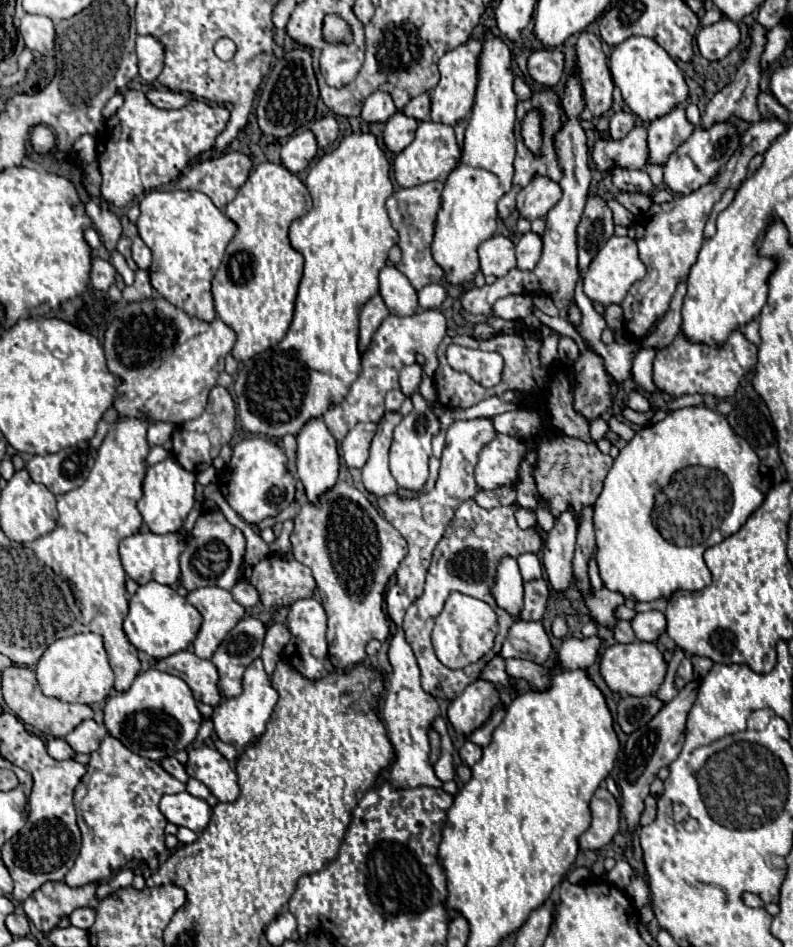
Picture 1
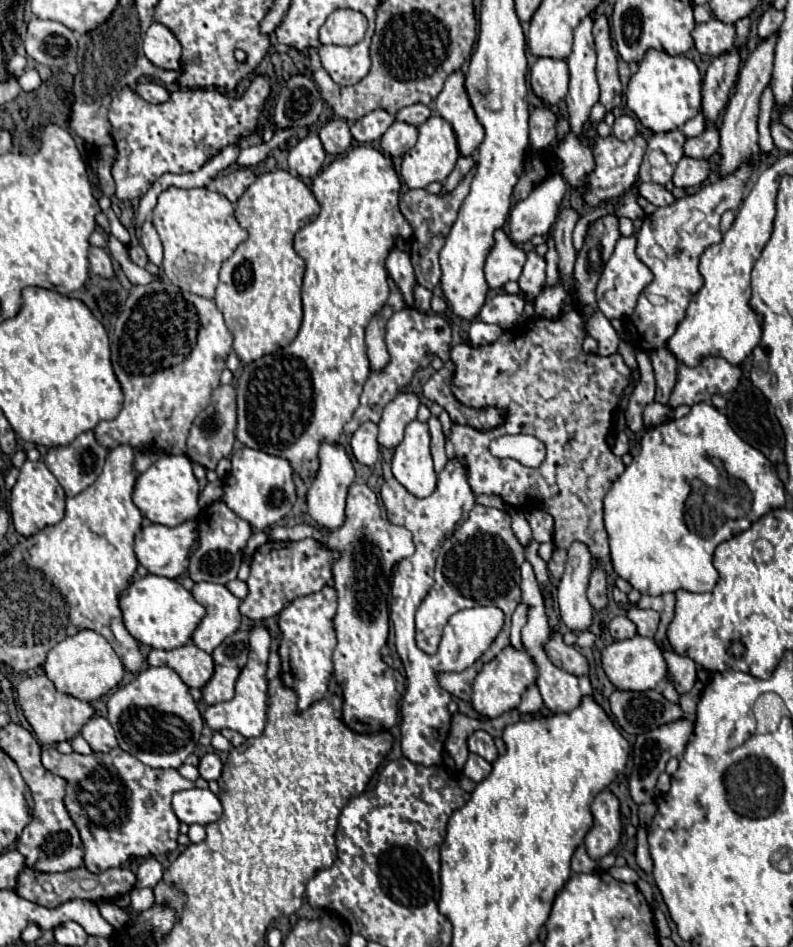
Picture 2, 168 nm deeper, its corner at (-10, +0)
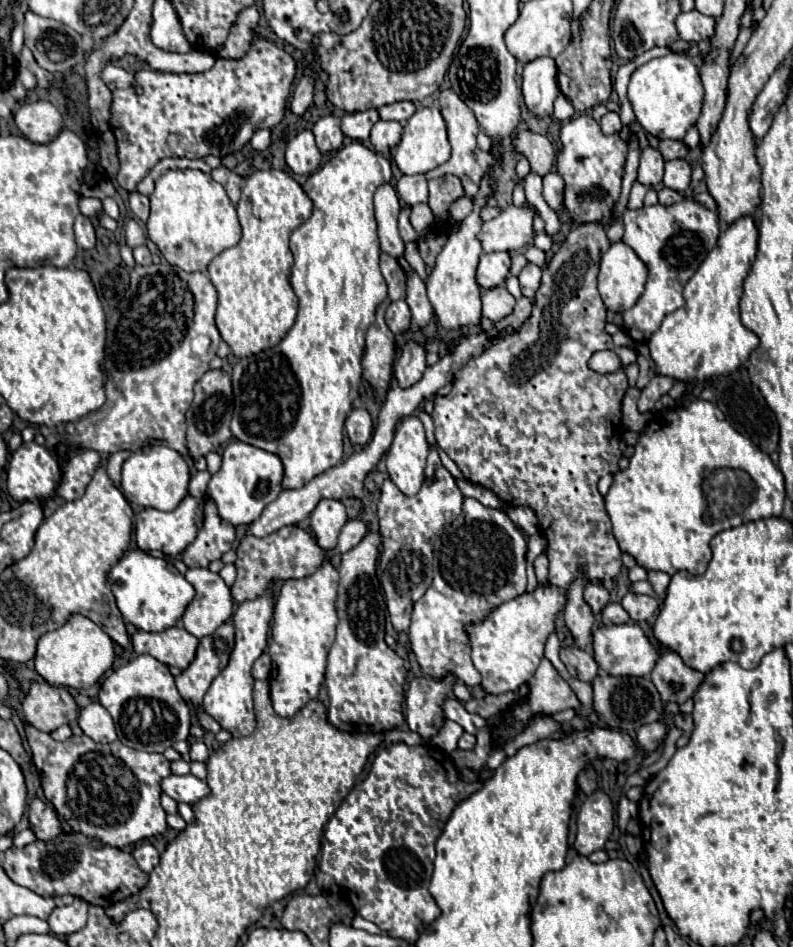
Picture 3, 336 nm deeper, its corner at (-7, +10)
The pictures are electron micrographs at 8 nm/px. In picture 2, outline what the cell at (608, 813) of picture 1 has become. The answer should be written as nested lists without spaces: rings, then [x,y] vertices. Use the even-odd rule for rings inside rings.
[[[602,790],[594,798],[590,812],[592,812],[594,824],[584,838],[584,844],[586,844],[588,856],[598,862],[602,856],[610,854],[616,848],[622,834],[618,798],[610,790]]]

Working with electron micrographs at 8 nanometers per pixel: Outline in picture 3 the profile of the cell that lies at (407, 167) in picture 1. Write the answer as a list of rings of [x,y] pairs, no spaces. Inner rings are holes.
[[[427,106],[427,108],[417,110],[407,120],[403,138],[401,138],[397,152],[395,152],[395,162],[397,162],[399,170],[409,176],[411,174],[425,174],[441,164],[445,164],[449,160],[449,156],[451,156],[451,144],[447,140],[447,128],[445,128],[441,112],[435,106]]]

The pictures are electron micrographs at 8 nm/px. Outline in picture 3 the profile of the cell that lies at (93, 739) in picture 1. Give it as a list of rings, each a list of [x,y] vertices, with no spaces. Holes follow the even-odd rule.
[[[89,704],[79,714],[79,726],[91,740],[107,744],[117,738],[111,714],[101,704]]]

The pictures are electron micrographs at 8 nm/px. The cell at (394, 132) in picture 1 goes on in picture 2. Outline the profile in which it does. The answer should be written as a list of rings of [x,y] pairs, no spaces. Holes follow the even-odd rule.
[[[394,122],[382,136],[380,140],[380,146],[382,150],[396,158],[396,156],[404,156],[406,150],[410,150],[410,146],[414,146],[418,138],[418,130],[416,126],[410,126],[406,122]]]

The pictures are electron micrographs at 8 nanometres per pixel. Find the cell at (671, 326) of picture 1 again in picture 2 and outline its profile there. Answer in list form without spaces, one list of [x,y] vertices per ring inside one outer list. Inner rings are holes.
[[[666,348],[652,352],[650,358],[652,358],[654,374],[656,374],[656,396],[654,396],[654,400],[660,404],[666,404],[674,386],[676,386],[678,360]]]

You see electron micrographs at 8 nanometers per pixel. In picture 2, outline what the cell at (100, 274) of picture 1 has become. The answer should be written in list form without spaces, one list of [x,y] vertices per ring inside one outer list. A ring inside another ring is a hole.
[[[90,246],[88,258],[90,258],[90,270],[92,270],[94,274],[98,274],[98,276],[102,276],[102,278],[114,278],[110,256],[108,256],[102,248]]]

